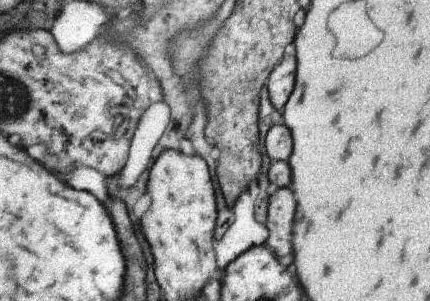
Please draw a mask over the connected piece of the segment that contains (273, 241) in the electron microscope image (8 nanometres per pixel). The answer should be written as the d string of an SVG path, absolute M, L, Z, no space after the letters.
M278 188L269 195L265 221L269 234L264 245L278 258L280 255L290 255L292 251L294 211L296 201L291 188Z

